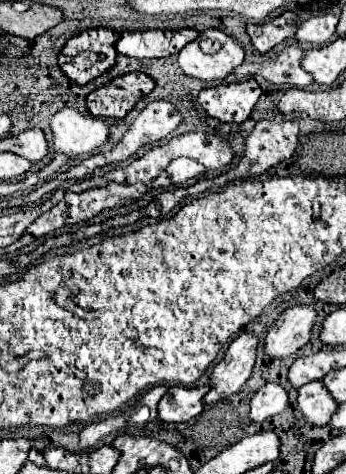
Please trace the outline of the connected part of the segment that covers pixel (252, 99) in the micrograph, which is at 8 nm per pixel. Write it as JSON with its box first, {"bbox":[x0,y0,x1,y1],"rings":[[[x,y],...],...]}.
{"bbox":[198,79,262,123],"rings":[[[250,79],[246,83],[208,87],[200,91],[198,103],[214,119],[220,119],[224,123],[230,123],[230,121],[242,123],[248,119],[260,95],[262,95],[262,89],[254,79]]]}

